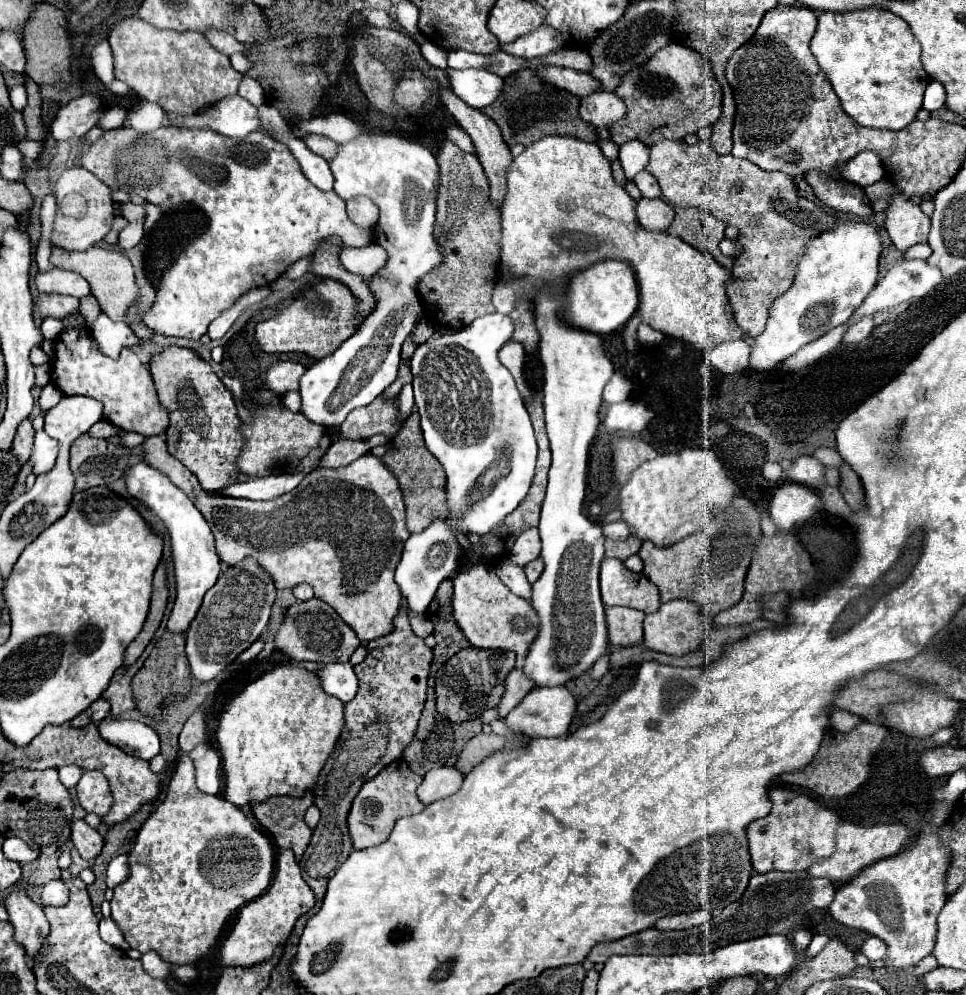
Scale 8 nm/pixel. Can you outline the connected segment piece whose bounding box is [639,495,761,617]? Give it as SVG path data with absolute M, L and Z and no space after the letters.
M735 495L733 503L719 511L719 515L713 517L701 531L673 543L671 547L657 547L655 543L645 541L639 557L645 563L645 577L659 587L661 601L695 601L705 609L707 617L715 617L719 611L733 607L743 597L745 575L759 537L761 527L755 503L743 495Z

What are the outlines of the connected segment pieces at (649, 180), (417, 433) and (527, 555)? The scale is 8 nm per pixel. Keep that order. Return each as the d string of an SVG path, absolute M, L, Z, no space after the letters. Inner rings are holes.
M641 171L635 175L635 185L639 187L641 195L643 197L661 197L661 189L659 189L659 183L657 179L649 173L649 171Z
M413 411L405 419L399 435L389 441L389 451L385 453L383 461L399 479L399 487L403 491L403 499L405 499L405 507L407 507L407 527L411 533L421 533L431 525L431 521L445 519L449 515L447 503L445 503L447 477L445 477L443 467L439 465L439 461L425 447L417 411Z
M531 527L527 531L523 531L511 551L511 561L515 561L517 565L527 565L529 561L537 559L541 553L541 539L539 539L539 529Z

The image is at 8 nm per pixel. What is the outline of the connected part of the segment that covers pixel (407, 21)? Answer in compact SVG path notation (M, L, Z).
M411 1L405 3L397 3L397 21L399 25L411 35L411 39L415 39L417 43L425 43L425 35L419 29L419 7L415 7Z

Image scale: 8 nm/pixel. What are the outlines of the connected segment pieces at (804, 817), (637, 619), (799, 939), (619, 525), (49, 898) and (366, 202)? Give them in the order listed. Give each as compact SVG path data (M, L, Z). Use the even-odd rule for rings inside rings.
M771 789L769 799L773 803L771 813L747 825L749 855L755 873L805 871L815 859L831 857L835 851L835 831L839 825L839 817L833 809L827 809L811 797L789 789Z
M607 607L605 617L609 625L609 641L615 647L643 643L643 619L645 619L643 611L629 607Z
M799 929L799 931L793 933L791 941L793 941L793 945L795 945L797 949L807 949L809 943L811 943L811 937L813 937L813 933L809 933L809 931L805 931L805 929Z
M621 519L603 525L603 533L605 533L607 539L613 539L613 541L625 541L625 539L629 539L633 535L629 525L625 521L621 521Z
M53 879L43 887L43 895L41 895L45 905L53 905L53 907L61 907L69 901L69 885L61 879Z
M355 197L355 199L347 201L347 215L349 215L349 219L355 225L371 229L371 227L377 225L379 209L377 209L377 205L371 199L367 199L367 197Z

